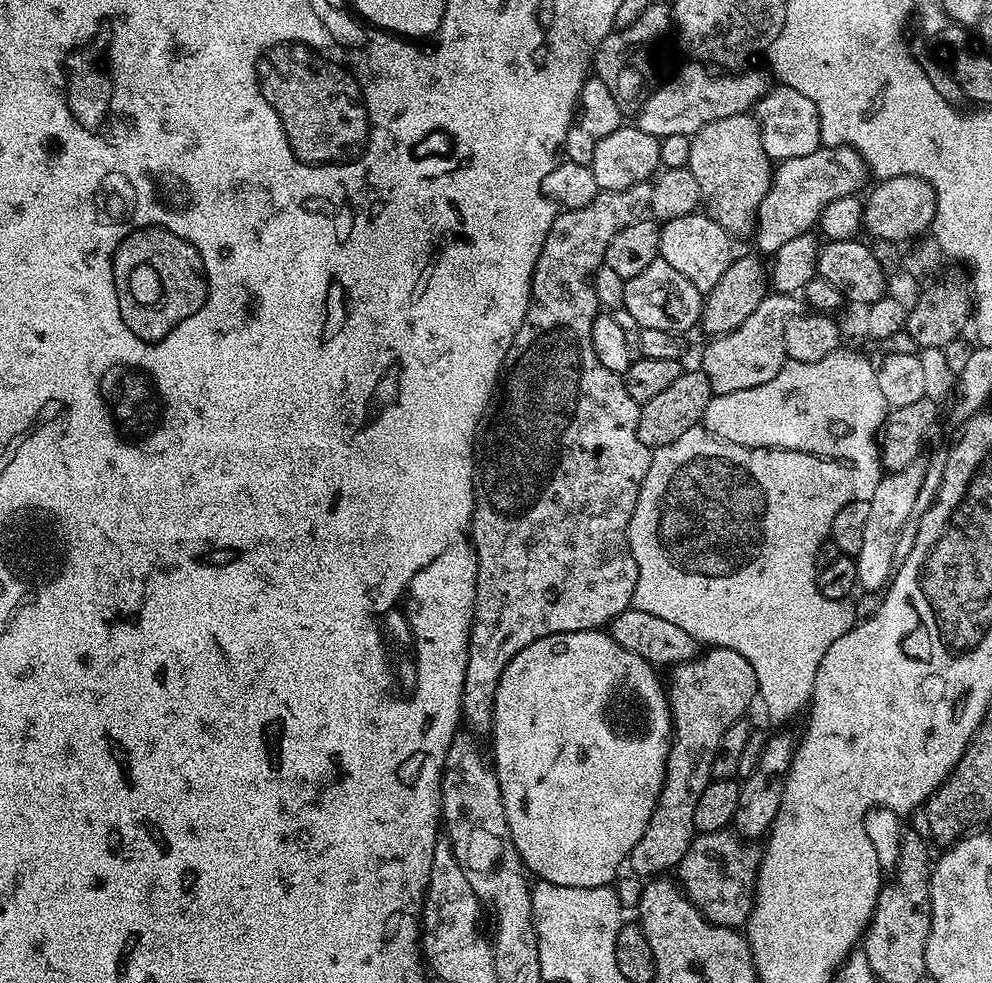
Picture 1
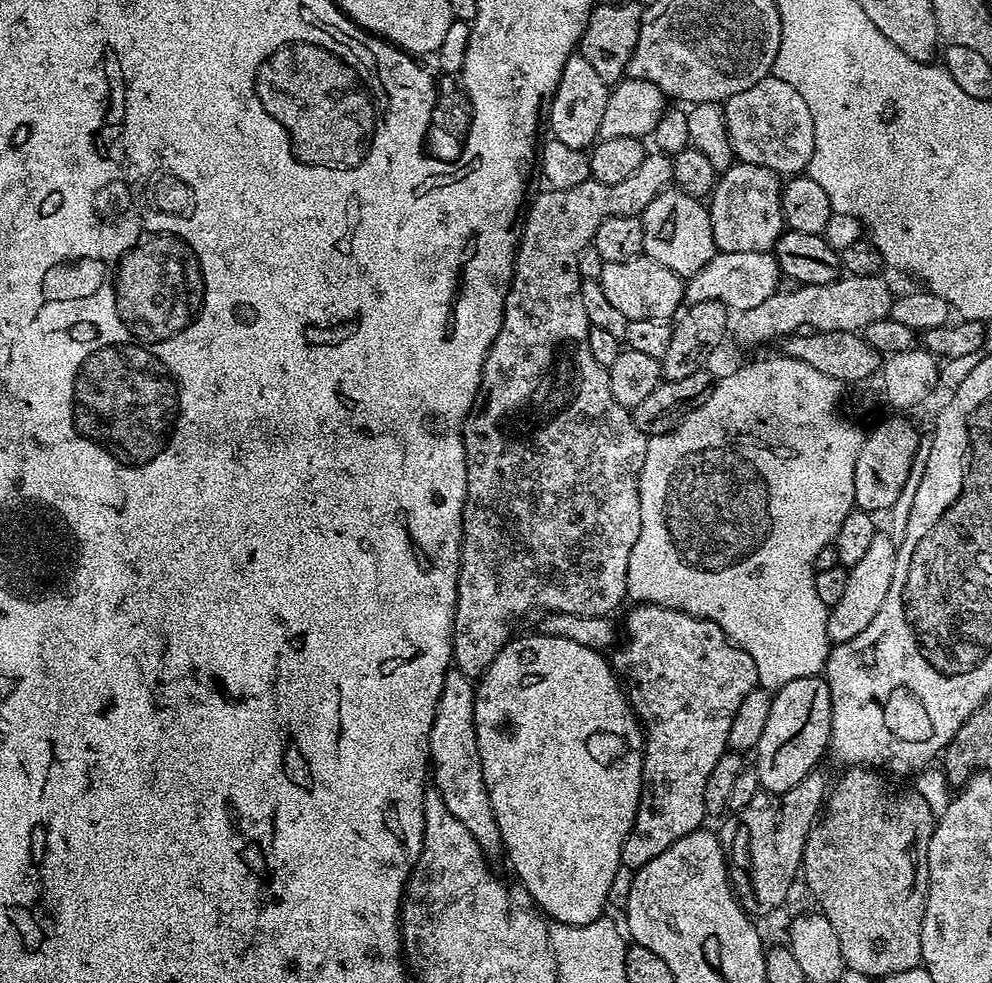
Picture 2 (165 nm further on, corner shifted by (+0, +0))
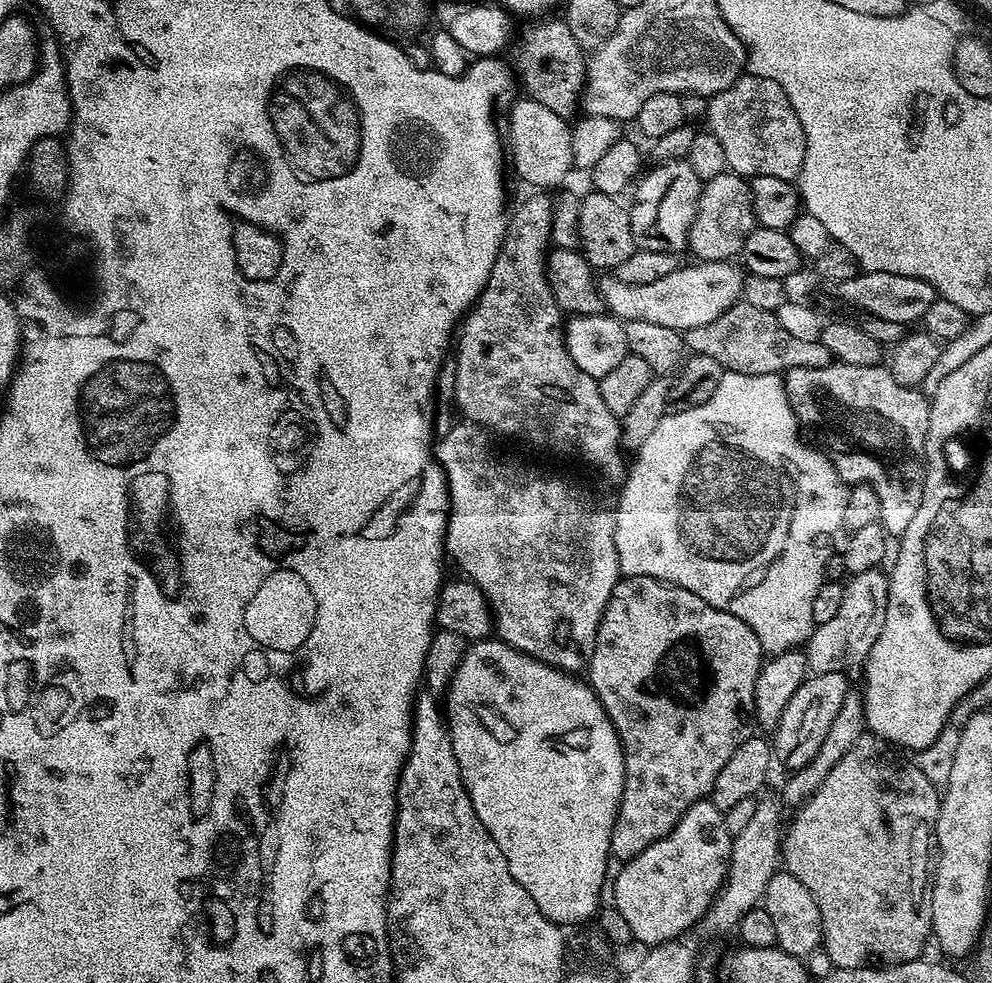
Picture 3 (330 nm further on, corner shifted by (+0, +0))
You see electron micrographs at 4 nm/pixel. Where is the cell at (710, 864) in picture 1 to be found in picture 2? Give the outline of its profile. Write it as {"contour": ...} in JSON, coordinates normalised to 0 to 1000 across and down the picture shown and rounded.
{"contour":[[[821,783],[804,800],[791,806],[762,806],[747,826],[735,829],[724,849],[732,861],[734,898],[742,917],[759,934],[774,932],[790,920],[798,898],[804,895],[810,877],[810,862],[817,844],[823,839],[837,805],[837,792]]]}

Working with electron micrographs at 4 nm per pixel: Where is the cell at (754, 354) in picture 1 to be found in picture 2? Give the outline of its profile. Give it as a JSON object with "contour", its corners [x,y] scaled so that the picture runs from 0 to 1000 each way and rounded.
{"contour":[[[851,279],[848,280],[846,285],[836,289],[808,289],[807,294],[800,296],[800,298],[782,296],[778,302],[765,308],[764,311],[745,318],[744,325],[746,327],[743,330],[741,327],[740,342],[742,338],[743,344],[750,350],[774,350],[777,346],[784,345],[783,347],[785,347],[787,344],[793,344],[805,339],[807,336],[867,338],[873,332],[877,332],[877,328],[885,328],[898,322],[901,297],[895,294],[895,289],[890,283],[891,281],[887,279],[879,282]]]}

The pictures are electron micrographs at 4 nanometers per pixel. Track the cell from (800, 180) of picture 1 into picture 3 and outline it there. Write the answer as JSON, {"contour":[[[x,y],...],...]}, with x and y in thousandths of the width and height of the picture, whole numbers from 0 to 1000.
{"contour":[[[732,173],[724,177],[724,181],[716,181],[709,184],[706,193],[706,202],[702,205],[702,217],[700,226],[696,230],[694,239],[693,255],[699,256],[703,266],[707,264],[733,264],[745,261],[750,244],[758,233],[763,231],[760,210],[758,209],[758,193],[755,184],[749,179],[743,179],[741,175]]]}

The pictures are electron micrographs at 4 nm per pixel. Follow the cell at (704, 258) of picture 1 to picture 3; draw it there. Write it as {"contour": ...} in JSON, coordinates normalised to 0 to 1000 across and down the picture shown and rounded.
{"contour":[[[676,163],[650,174],[640,188],[641,200],[635,207],[637,233],[642,253],[689,257],[694,250],[696,230],[700,226],[702,205],[706,202],[708,184],[693,163]]]}

